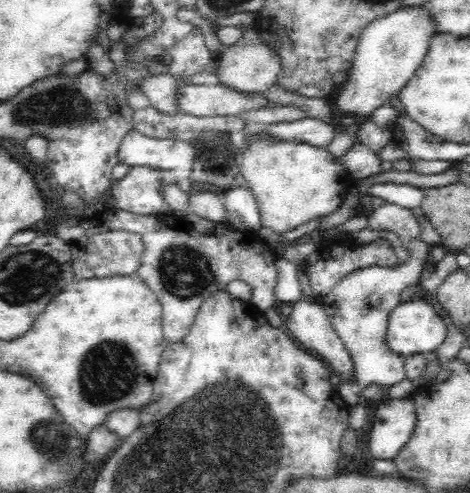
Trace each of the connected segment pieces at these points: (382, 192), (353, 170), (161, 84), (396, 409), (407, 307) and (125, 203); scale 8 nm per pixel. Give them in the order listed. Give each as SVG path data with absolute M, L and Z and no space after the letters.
M392 182L372 184L368 194L409 210L420 207L424 198L423 189L408 184L394 184Z
M360 143L340 157L340 163L347 170L352 181L381 173L381 162L376 153Z
M170 74L149 75L143 79L140 90L150 101L150 107L164 113L174 115L181 113L178 101L178 79Z
M410 396L383 399L372 418L372 430L368 440L373 457L393 460L410 440L416 419L414 401Z
M427 298L408 299L401 302L390 314L386 328L386 345L395 354L406 358L412 354L423 354L436 351L446 338L446 323L436 303Z
M133 166L122 179L115 179L108 195L121 210L140 215L164 214L169 210L160 188L164 174L154 167Z

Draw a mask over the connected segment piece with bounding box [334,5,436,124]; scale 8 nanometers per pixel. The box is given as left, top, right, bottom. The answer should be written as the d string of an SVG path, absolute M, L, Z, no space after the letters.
M422 5L400 7L372 21L360 35L352 69L347 71L348 80L336 92L334 110L342 117L354 114L357 124L367 121L378 106L390 102L392 96L398 95L399 90L414 77L435 34L434 21Z

